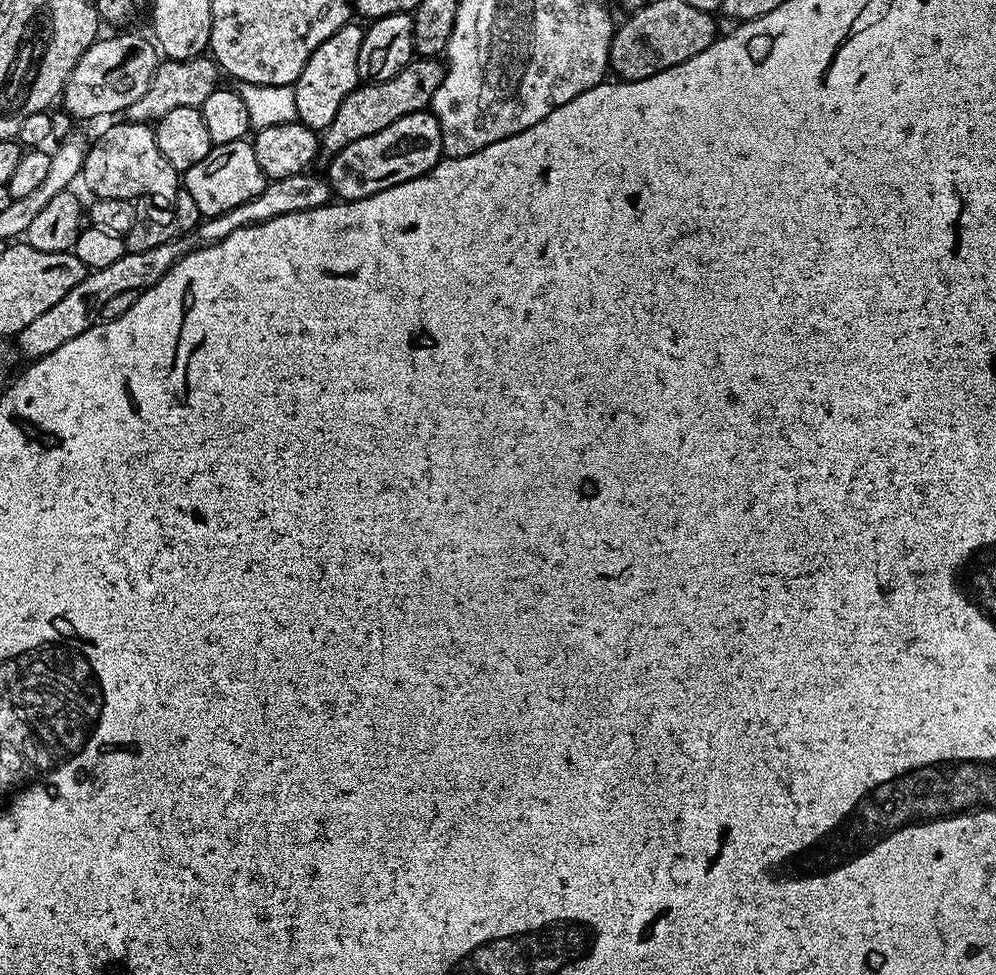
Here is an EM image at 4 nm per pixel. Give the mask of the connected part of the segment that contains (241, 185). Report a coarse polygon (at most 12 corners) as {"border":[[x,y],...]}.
{"border":[[247,139],[213,144],[182,173],[211,218],[264,192]]}

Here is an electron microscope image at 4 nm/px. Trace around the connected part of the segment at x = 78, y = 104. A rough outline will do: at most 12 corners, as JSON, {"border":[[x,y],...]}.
{"border":[[124,32],[78,58],[63,111],[77,121],[127,113],[161,62]]}

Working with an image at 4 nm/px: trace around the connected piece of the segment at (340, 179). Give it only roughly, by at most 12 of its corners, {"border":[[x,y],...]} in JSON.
{"border":[[425,110],[350,142],[329,189],[361,200],[426,174],[443,156]]}

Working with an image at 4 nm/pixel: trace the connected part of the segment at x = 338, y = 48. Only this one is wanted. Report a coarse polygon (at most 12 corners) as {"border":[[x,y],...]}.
{"border":[[342,25],[302,66],[296,120],[318,134],[361,83],[364,28]]}

